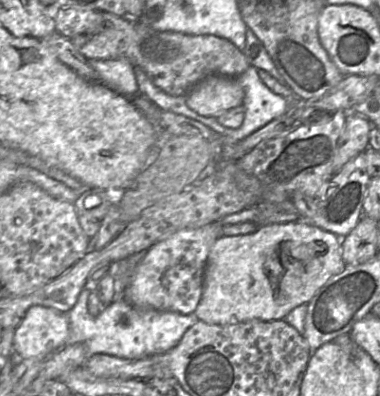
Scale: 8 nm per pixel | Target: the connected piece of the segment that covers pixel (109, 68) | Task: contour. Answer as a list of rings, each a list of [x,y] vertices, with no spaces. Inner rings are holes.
[[[89,59],[88,64],[99,74],[103,83],[112,87],[116,92],[127,97],[138,95],[135,70],[127,59]]]

